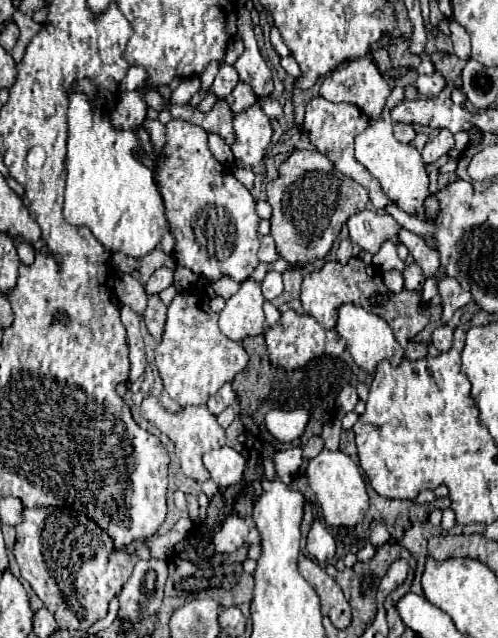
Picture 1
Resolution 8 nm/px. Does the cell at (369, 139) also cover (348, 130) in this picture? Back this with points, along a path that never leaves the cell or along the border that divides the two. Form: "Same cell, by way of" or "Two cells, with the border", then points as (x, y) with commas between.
Two cells, with the border (371, 119), (368, 128), (362, 134), (358, 134), (358, 137), (355, 139), (355, 157), (360, 164), (363, 164), (380, 181), (384, 194), (393, 203)

